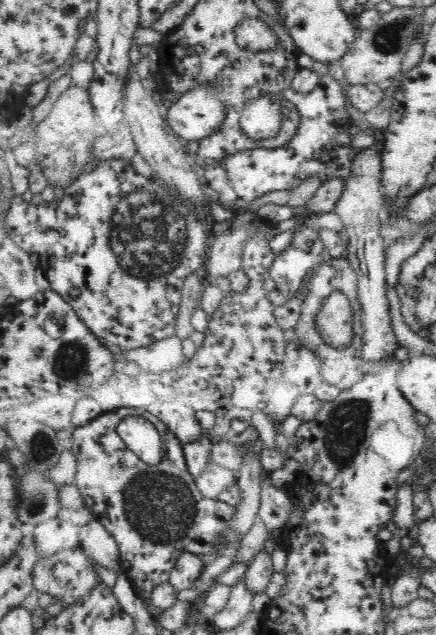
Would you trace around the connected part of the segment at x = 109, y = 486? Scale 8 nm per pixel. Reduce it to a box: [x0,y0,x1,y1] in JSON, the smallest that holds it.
[65,393,234,604]

